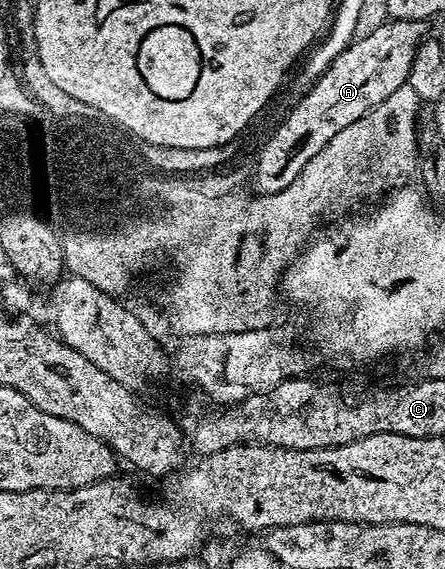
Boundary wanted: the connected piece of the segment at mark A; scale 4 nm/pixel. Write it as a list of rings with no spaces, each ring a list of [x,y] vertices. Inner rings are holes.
[[[389,18],[372,34],[369,34],[368,38],[350,43],[331,62],[325,74],[290,108],[291,112],[283,118],[282,125],[267,138],[266,145],[262,149],[257,149],[259,162],[256,181],[260,196],[276,194],[288,187],[300,174],[300,170],[304,170],[304,166],[308,166],[308,162],[316,158],[316,154],[320,154],[320,150],[324,150],[324,146],[328,146],[328,142],[332,142],[332,138],[336,138],[340,130],[344,130],[344,126],[352,126],[352,122],[367,116],[372,109],[380,106],[380,102],[384,102],[389,96],[396,94],[396,90],[404,87],[410,79],[412,58],[416,58],[416,50],[422,45],[427,35],[426,27],[428,24],[425,20]]]

